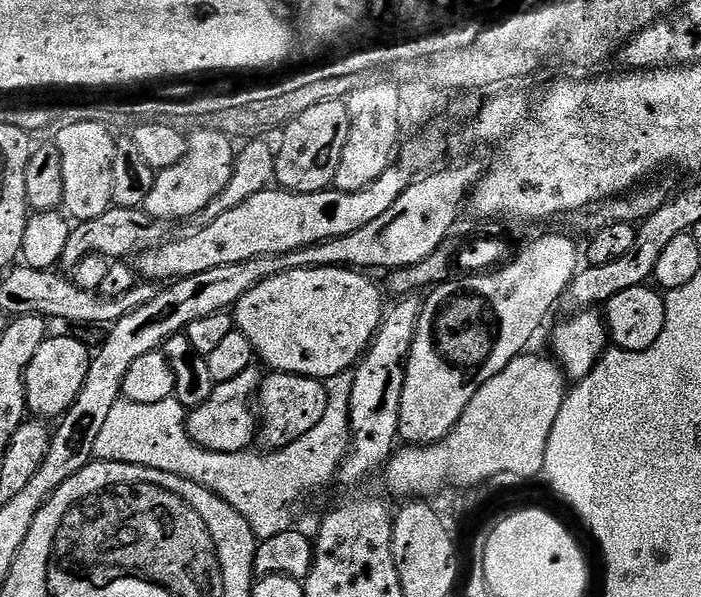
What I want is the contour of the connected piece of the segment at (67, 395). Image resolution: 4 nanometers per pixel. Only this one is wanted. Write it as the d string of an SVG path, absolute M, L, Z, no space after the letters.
M49 335L48 339L42 342L42 346L38 346L38 354L34 354L24 375L29 409L40 418L59 418L68 412L78 398L78 390L82 390L82 382L86 382L92 358L93 353L90 348L88 352L82 341L75 340L72 336Z

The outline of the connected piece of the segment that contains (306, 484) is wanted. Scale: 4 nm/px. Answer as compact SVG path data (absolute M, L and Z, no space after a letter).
M347 371L330 378L326 382L328 390L328 405L324 411L324 417L310 430L310 434L302 434L298 442L294 442L285 448L265 451L265 456L259 456L253 450L242 452L215 452L198 446L188 433L186 423L186 409L174 398L154 402L153 404L139 404L121 398L114 410L106 418L102 431L98 433L98 439L94 445L94 457L96 460L106 462L122 462L123 464L137 464L143 468L162 470L166 474L174 474L210 490L213 497L224 500L242 518L246 518L251 535L265 540L274 538L274 534L282 534L293 527L292 519L296 516L296 507L303 502L304 496L319 490L323 484L337 479L340 464L346 458L349 448L352 446L352 431L350 430L350 390L352 389L352 372Z

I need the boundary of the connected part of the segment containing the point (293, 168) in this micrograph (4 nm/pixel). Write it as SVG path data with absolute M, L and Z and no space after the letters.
M344 100L318 102L302 114L298 114L283 129L284 137L276 153L275 183L290 192L322 192L333 187L332 179L338 170L338 158L342 158L342 146L346 146L348 133L348 105Z

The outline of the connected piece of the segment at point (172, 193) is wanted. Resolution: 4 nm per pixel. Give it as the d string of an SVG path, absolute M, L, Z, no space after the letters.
M196 132L186 140L184 157L174 166L162 168L156 172L156 181L146 194L142 211L161 222L168 220L188 220L191 216L199 217L226 190L226 182L232 177L232 165L236 162L237 149L220 132Z

